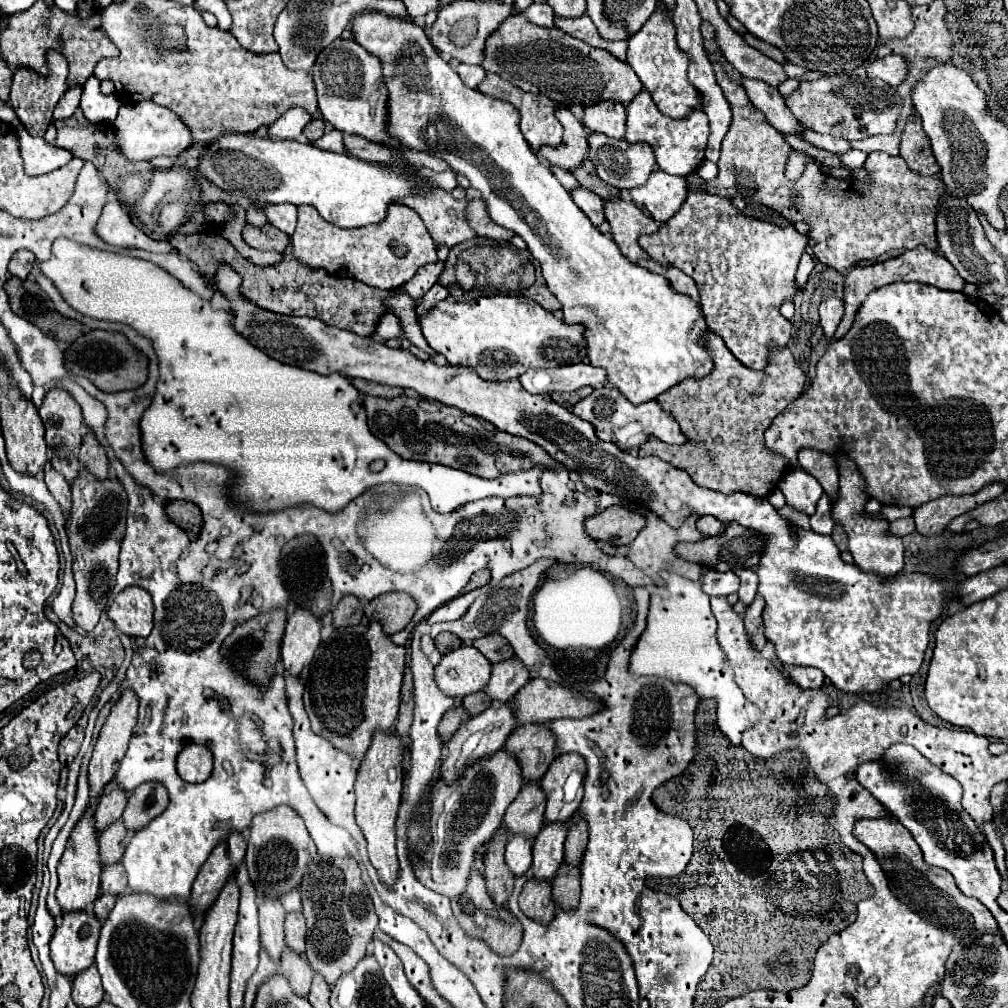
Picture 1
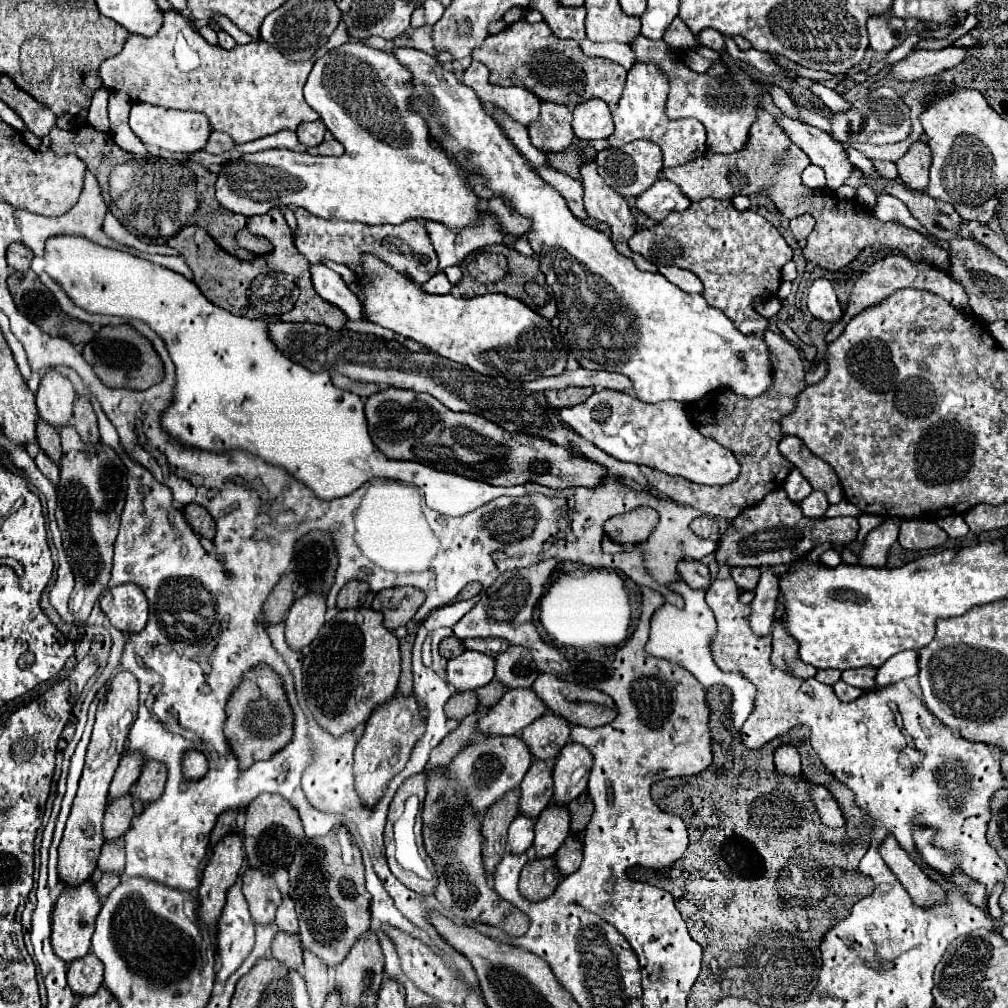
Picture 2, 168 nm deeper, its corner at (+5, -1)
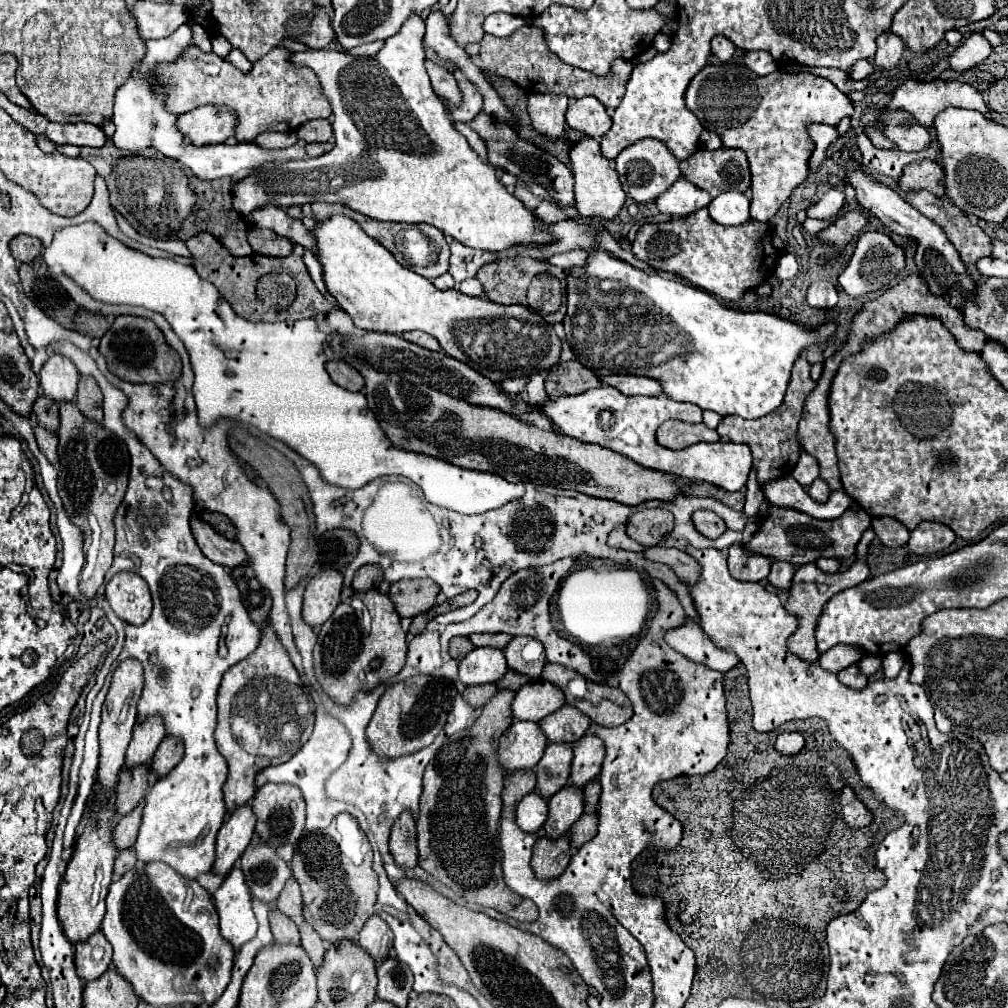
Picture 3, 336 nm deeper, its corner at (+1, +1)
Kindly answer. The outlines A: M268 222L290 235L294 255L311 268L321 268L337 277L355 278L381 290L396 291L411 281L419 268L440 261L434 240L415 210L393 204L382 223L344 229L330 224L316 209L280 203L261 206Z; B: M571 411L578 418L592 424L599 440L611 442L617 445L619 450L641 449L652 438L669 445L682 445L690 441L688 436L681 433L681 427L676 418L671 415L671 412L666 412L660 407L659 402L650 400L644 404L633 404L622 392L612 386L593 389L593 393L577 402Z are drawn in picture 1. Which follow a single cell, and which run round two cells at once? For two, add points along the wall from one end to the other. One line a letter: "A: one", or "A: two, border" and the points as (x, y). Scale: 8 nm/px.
A: two, border (298, 206), (297, 220), (291, 235)
B: one

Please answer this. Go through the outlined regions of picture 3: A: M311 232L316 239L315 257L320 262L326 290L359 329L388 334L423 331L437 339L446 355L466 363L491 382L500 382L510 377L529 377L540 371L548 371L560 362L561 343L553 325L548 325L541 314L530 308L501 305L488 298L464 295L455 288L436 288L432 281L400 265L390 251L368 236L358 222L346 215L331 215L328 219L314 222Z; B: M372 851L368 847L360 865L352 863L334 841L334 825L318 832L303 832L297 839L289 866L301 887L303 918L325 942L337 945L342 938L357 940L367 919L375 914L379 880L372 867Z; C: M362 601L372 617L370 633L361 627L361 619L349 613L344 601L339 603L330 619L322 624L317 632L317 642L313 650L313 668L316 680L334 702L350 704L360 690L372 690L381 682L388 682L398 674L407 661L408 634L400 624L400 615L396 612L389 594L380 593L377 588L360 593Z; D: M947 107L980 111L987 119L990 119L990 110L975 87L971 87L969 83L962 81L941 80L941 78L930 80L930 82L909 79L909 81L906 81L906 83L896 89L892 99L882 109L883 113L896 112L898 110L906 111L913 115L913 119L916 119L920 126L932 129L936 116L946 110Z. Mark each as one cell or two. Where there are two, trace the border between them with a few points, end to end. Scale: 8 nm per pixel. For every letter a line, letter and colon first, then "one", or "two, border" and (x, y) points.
A: one
B: one
C: one
D: one

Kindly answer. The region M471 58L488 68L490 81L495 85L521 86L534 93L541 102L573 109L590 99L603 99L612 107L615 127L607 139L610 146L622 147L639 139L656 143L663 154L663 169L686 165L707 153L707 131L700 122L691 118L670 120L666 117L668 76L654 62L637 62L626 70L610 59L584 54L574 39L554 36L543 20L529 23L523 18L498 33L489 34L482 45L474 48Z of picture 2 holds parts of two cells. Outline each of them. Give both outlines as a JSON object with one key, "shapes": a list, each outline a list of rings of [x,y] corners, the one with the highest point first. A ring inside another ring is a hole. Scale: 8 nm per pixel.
{"shapes":[[[[522,18],[498,33],[489,34],[482,45],[474,48],[471,58],[488,68],[490,81],[495,85],[521,86],[534,93],[541,102],[557,103],[569,109],[593,98],[603,99],[611,107],[616,106],[628,76],[628,70],[622,65],[584,54],[574,39],[554,36],[543,20],[529,23]]],[[[637,62],[628,70],[626,85],[620,101],[612,107],[614,131],[608,137],[612,147],[622,147],[633,140],[648,140],[659,145],[663,154],[663,169],[686,165],[707,153],[707,131],[691,118],[670,120],[665,115],[669,93],[668,76],[654,62]]]]}

